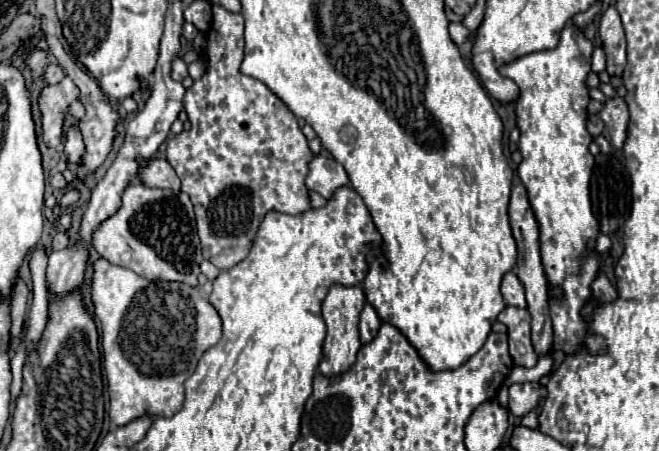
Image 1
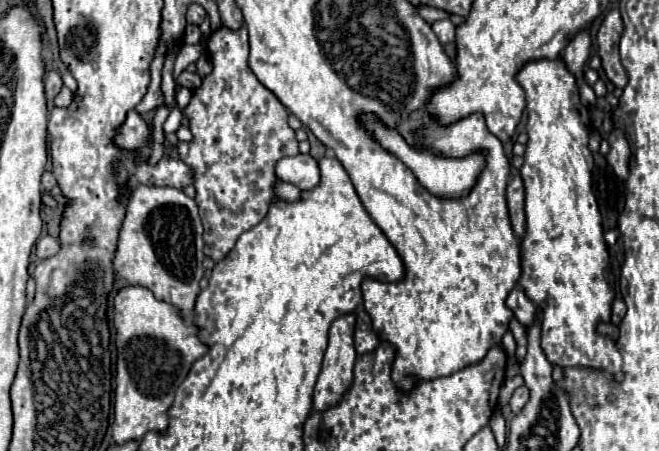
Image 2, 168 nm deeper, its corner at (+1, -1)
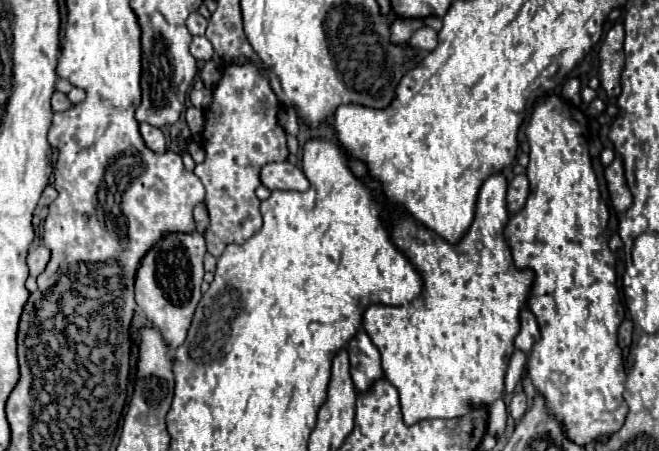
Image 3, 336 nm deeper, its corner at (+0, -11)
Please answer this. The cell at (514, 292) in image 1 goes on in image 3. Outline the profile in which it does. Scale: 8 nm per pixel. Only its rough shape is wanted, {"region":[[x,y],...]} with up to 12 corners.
{"region":[[523,309],[515,347],[529,353],[539,339],[537,319]]}

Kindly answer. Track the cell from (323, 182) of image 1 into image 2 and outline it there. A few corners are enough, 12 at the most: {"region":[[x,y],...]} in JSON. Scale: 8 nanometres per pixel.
{"region":[[310,155],[282,157],[276,177],[298,189],[320,183],[318,161]]}

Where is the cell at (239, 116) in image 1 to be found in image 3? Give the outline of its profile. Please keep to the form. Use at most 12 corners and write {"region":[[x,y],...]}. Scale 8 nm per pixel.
{"region":[[257,63],[205,109],[207,251],[261,229],[261,167],[289,157]]}

